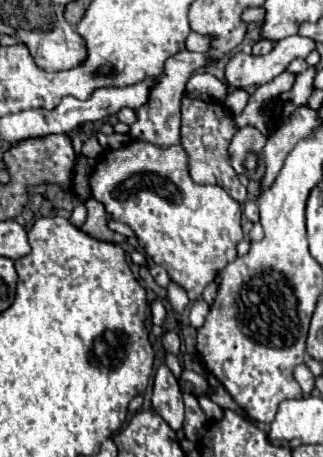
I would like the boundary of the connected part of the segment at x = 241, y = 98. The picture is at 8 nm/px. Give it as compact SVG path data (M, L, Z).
M235 90L233 94L227 96L225 100L225 106L231 110L233 116L239 116L243 112L243 108L247 106L247 100L249 100L249 94L247 92L241 92L241 90Z

